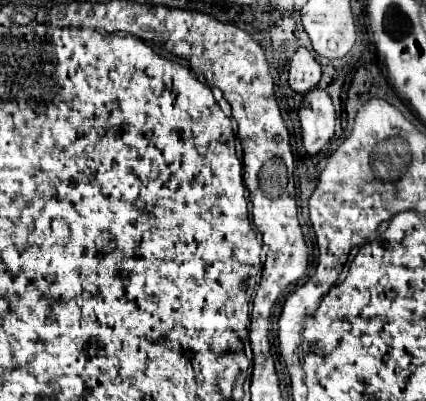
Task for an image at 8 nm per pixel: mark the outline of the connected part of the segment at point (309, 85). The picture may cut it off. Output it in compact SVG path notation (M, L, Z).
M299 47L295 51L295 55L291 57L291 65L289 65L289 85L293 91L297 93L307 93L311 89L317 87L321 79L321 65L315 59L315 55L305 49Z

